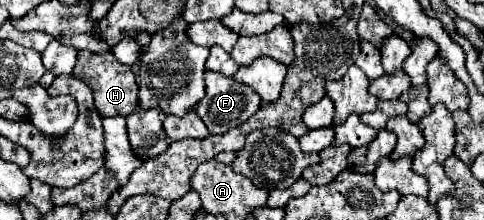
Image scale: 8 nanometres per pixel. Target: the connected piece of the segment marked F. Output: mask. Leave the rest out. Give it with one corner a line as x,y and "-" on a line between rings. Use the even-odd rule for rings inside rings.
205,72
205,86
207,86
205,98
195,104
195,112
205,122
205,126
209,128
211,134
223,134
231,128
241,126
261,106
259,94
255,94
255,90
251,90
249,86
243,86
243,84
235,82
233,78
227,78
227,76
215,74
215,72

